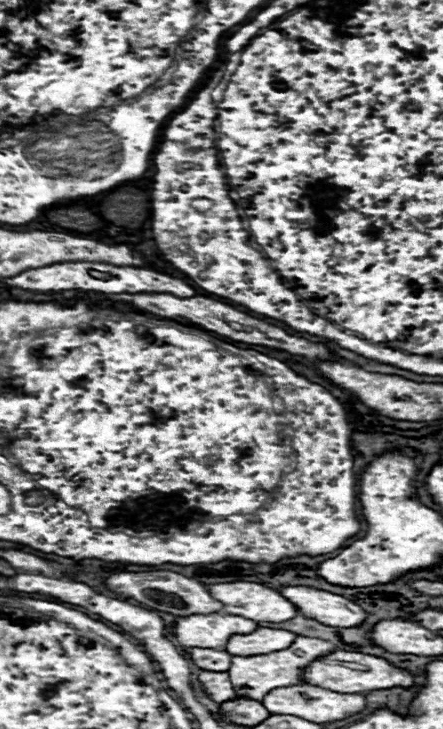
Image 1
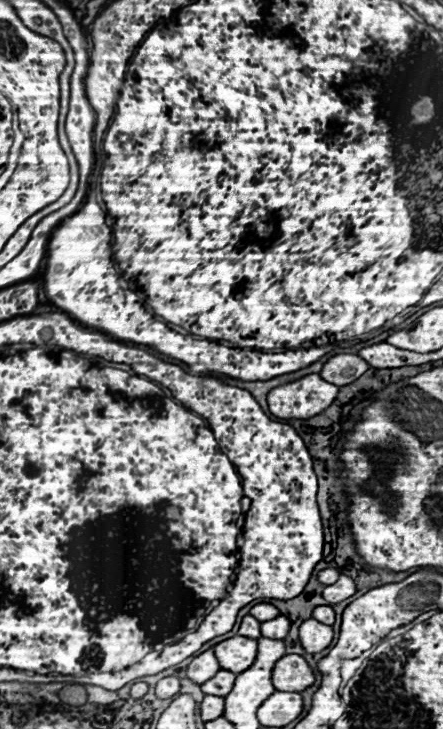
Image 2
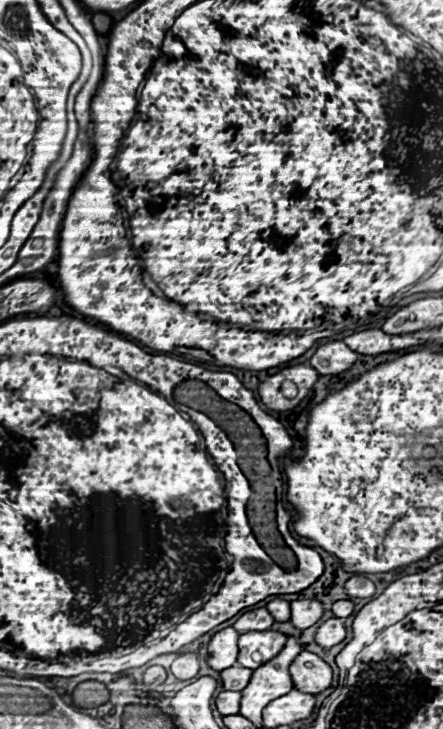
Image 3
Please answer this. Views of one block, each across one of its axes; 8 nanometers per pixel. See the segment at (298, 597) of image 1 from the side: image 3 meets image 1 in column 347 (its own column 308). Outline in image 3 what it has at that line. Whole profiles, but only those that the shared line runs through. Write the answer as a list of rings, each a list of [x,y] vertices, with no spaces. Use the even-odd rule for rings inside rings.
[[[312,598],[312,600],[294,600],[292,602],[292,626],[300,628],[300,630],[306,630],[310,628],[312,624],[316,624],[324,614],[324,608],[322,608],[322,602]]]

